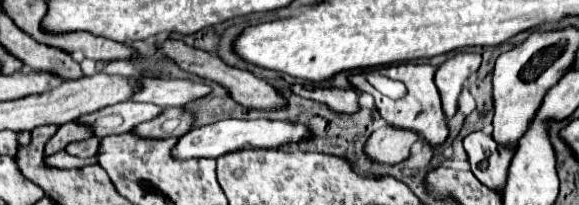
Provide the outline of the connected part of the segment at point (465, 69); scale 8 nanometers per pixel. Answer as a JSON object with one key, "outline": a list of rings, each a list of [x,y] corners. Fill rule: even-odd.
{"outline":[[[455,52],[453,58],[443,62],[435,72],[435,84],[441,94],[443,112],[451,118],[457,112],[457,98],[461,94],[463,82],[479,70],[481,54],[477,52]]]}

